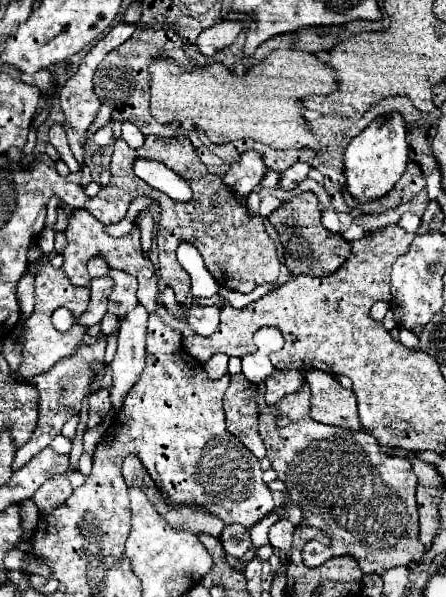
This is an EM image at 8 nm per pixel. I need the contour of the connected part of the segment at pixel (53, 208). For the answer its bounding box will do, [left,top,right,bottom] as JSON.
[45,197,62,227]

